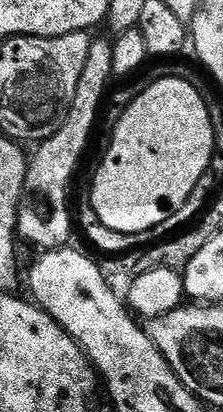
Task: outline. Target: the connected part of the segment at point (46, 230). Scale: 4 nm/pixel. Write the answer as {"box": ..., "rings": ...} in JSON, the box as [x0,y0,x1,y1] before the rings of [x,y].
{"box":[17,36,113,251],"rings":[[[96,36],[89,47],[89,59],[81,71],[81,80],[77,82],[77,95],[73,95],[73,103],[69,107],[69,115],[61,123],[61,127],[53,136],[34,146],[35,154],[30,154],[27,162],[27,174],[23,184],[23,194],[19,200],[19,223],[17,237],[20,242],[28,241],[35,251],[62,249],[71,237],[71,209],[67,206],[67,192],[71,189],[71,180],[75,177],[75,168],[91,141],[91,132],[95,129],[95,120],[99,117],[99,108],[103,105],[103,96],[107,93],[107,84],[113,81],[113,47],[108,38]]]}

